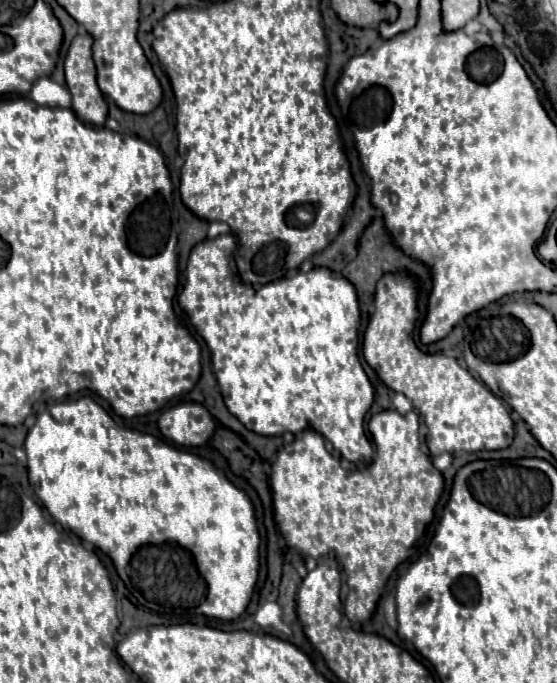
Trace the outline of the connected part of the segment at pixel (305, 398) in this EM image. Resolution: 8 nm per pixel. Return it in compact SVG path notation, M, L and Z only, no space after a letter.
M232 233L198 243L190 253L186 285L178 297L180 307L210 347L214 375L228 411L258 435L316 429L344 459L356 465L370 463L374 449L364 435L364 415L374 401L374 389L358 359L360 305L356 287L346 277L334 277L326 267L314 267L292 279L254 288L234 279L236 274L230 267L234 251L236 239Z

